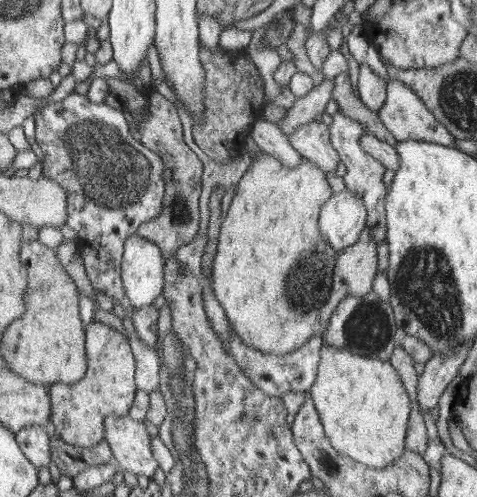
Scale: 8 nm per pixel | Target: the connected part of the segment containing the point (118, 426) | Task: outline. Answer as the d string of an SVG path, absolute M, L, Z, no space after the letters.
M128 414L108 415L105 418L105 440L109 443L113 459L120 469L150 480L160 467L152 452L152 439L144 421L134 420Z

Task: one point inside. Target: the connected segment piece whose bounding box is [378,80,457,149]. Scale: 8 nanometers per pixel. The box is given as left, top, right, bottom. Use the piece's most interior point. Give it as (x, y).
(404, 114)

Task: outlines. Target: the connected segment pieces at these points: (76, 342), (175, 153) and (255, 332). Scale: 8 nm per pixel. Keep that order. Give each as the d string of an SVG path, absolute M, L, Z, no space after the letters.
M27 242L24 245L24 258L32 269L30 286L26 288L26 311L22 318L10 324L10 332L6 332L1 342L1 353L5 357L8 370L18 373L33 383L47 387L54 383L77 383L84 379L88 370L88 353L86 352L86 325L82 320L81 298L82 288L78 288L77 281L69 272L66 272L65 265L58 259L58 251L55 248L47 247L40 242Z
M148 89L144 94L149 98L147 116L145 120L136 124L130 120L130 131L138 135L149 149L161 156L166 165L164 180L164 198L162 198L162 212L157 218L141 223L136 235L142 239L150 240L161 246L165 259L176 256L177 250L188 244L197 235L200 220L198 200L202 192L203 165L196 153L194 153L182 139L182 123L176 111L176 106L158 93Z
M261 151L242 175L236 194L232 199L228 212L226 212L226 218L221 222L218 252L214 256L214 263L212 264L213 293L225 310L229 324L234 326L234 330L240 336L240 340L246 346L250 346L250 348L256 348L256 350L266 354L288 354L288 352L300 348L304 342L317 333L320 327L318 321L320 307L326 303L326 299L328 299L328 295L332 291L332 275L334 275L334 267L336 267L336 260L339 254L330 244L326 244L326 240L321 238L318 231L320 211L323 204L332 196L332 189L330 184L328 184L326 173L326 171L316 164L312 164L310 160L306 160L304 157L301 157L300 164L296 168L288 168L277 157Z

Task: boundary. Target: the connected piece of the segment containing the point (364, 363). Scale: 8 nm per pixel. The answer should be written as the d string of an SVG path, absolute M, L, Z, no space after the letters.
M323 346L317 377L310 387L309 396L320 416L329 444L338 453L346 455L360 465L374 469L390 468L400 456L403 456L406 450L405 441L411 402L400 376L389 361L358 356L334 346Z

